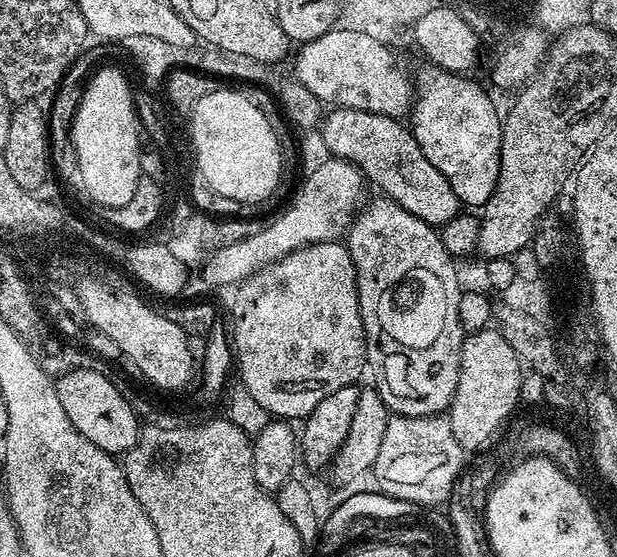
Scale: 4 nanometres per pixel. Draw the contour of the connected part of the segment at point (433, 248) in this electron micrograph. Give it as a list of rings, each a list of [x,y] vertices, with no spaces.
[[[387,198],[379,199],[369,199],[361,207],[352,219],[352,224],[346,233],[346,247],[350,258],[354,262],[356,281],[358,282],[358,300],[362,310],[364,345],[368,351],[366,364],[370,369],[370,376],[372,372],[373,378],[376,379],[374,387],[379,392],[382,402],[386,402],[389,413],[397,416],[439,416],[447,413],[448,407],[452,405],[454,390],[458,390],[460,355],[462,354],[462,346],[466,335],[462,322],[458,318],[458,302],[460,301],[462,285],[460,285],[460,276],[456,273],[457,261],[448,253],[446,246],[442,246],[442,238],[435,227],[415,217],[414,214],[410,214],[409,210],[396,204],[395,201]]]

